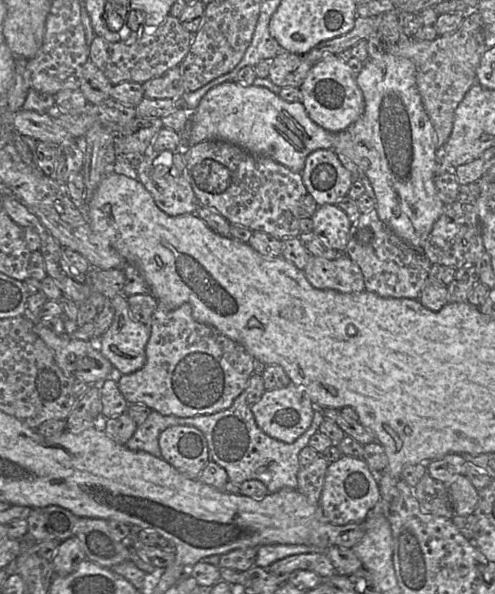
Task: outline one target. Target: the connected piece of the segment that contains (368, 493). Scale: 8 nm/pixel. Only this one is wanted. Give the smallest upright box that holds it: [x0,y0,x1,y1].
[319,455,380,525]

